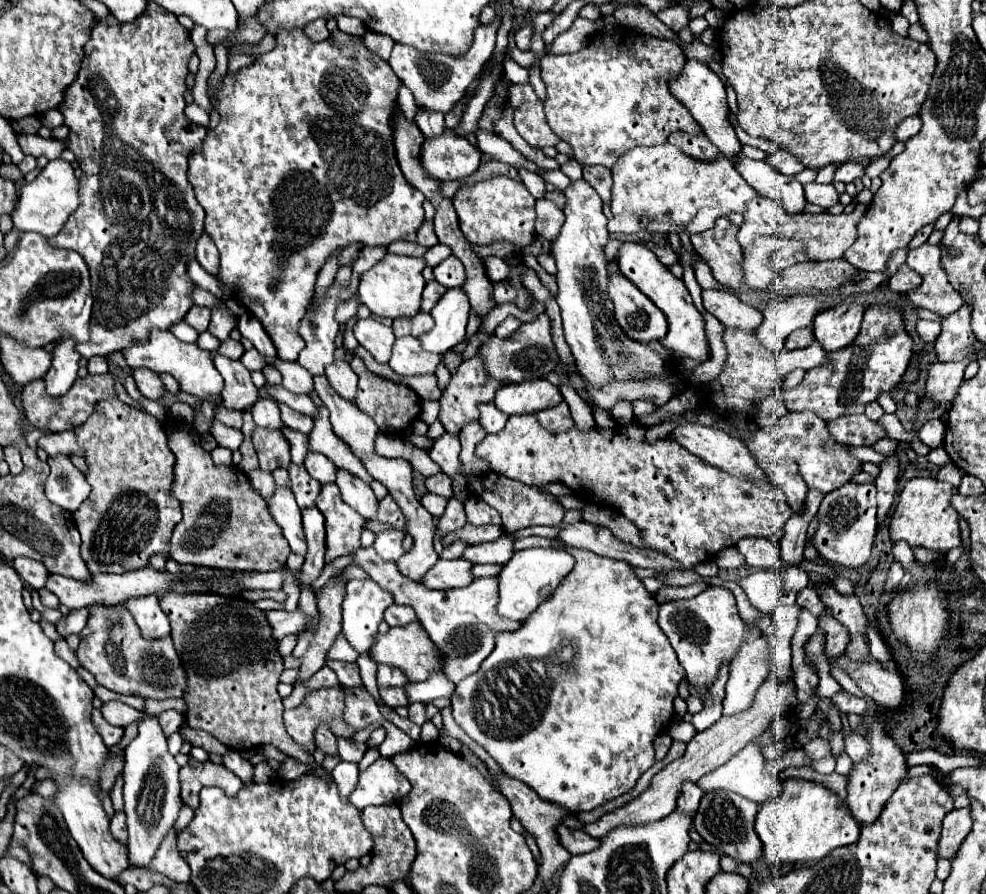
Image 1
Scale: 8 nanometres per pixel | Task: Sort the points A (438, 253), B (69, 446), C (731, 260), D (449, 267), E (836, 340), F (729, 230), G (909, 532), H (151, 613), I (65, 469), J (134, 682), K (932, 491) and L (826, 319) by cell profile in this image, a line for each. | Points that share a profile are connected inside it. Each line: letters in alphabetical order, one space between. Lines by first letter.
A
B
C F
D
E L
G K
H
I
J

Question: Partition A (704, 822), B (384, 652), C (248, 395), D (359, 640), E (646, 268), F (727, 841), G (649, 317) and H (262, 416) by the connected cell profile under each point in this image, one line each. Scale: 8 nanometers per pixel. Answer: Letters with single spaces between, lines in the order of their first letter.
A F
B
C
D
E
G
H

